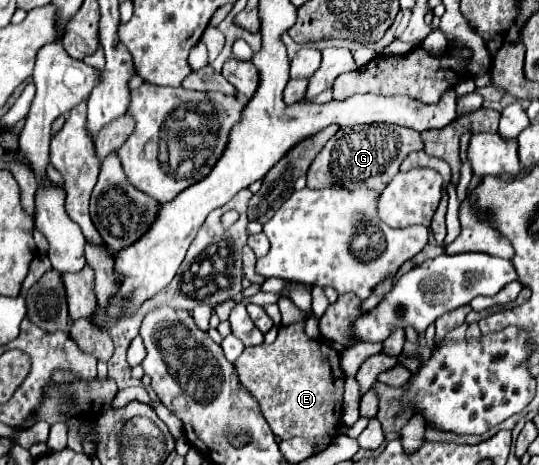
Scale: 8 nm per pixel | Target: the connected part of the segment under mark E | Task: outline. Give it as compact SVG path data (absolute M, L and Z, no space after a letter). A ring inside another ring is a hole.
M306 313L300 323L280 327L278 339L272 345L246 347L234 361L240 385L258 401L260 411L276 437L324 437L342 417L344 373L340 369L340 353L328 343L306 335L304 327L310 315L312 313Z

